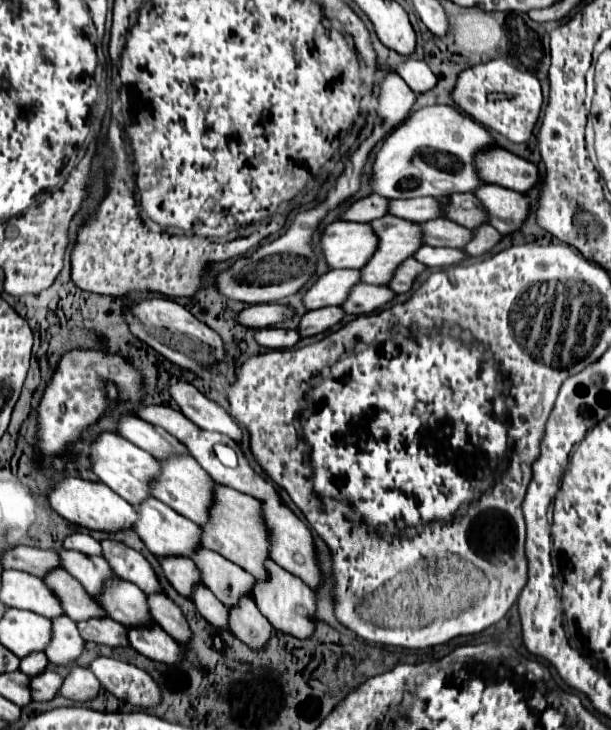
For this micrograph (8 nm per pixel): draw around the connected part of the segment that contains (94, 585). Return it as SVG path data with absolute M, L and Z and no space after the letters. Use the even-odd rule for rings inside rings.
M59 549L57 553L61 555L63 569L79 579L91 595L95 595L95 591L103 591L103 583L107 583L107 579L119 579L105 557L89 557L67 549Z

